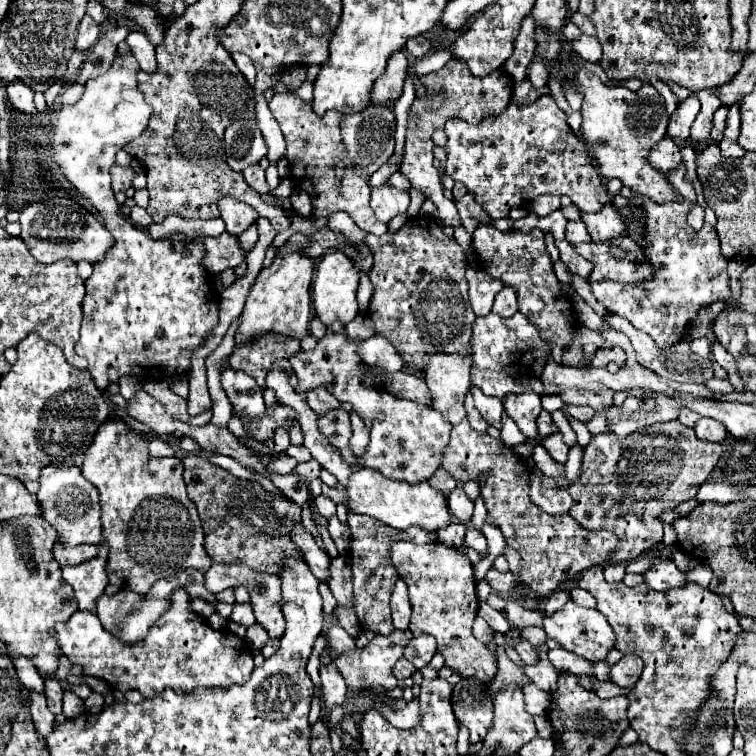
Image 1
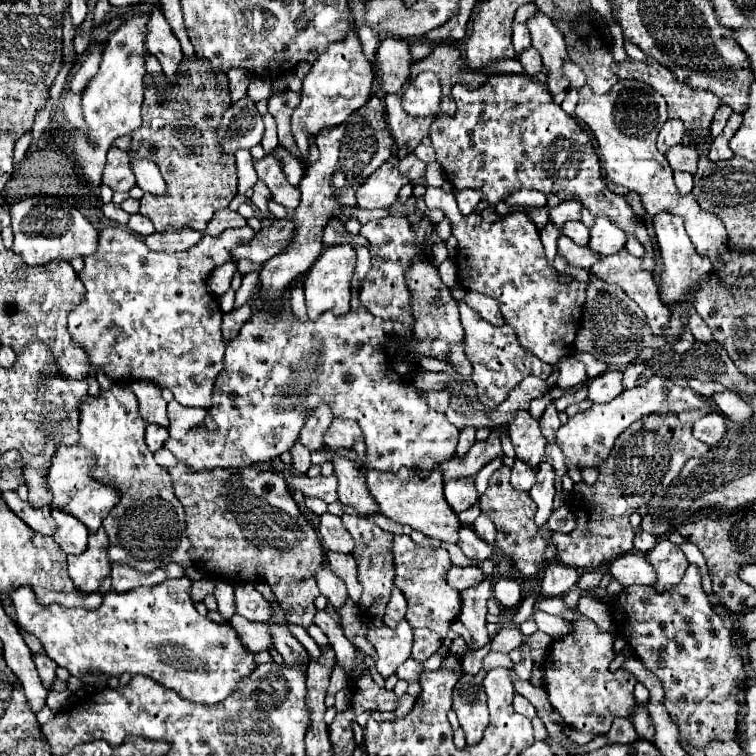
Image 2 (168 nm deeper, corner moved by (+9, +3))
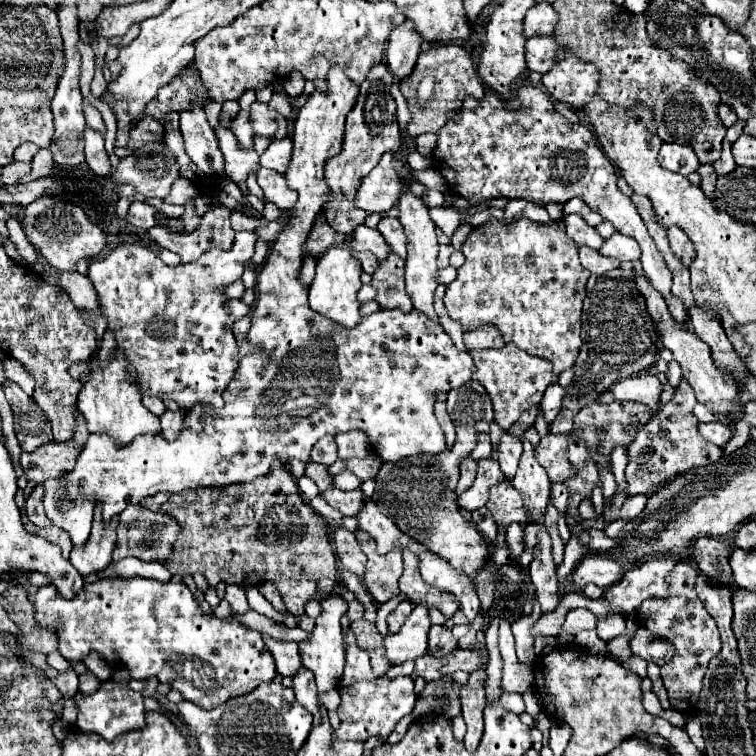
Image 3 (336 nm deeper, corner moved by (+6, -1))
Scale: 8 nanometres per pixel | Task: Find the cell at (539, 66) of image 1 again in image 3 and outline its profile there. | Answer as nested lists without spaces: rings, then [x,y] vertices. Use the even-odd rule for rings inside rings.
[[[542,36],[542,38],[530,38],[526,42],[526,62],[528,70],[546,74],[550,66],[554,66],[554,50],[558,50],[558,42],[554,36]]]

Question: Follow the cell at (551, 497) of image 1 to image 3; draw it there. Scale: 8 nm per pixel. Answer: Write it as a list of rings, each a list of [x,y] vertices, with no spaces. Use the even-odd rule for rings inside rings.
[[[504,434],[500,438],[498,452],[500,452],[500,460],[498,460],[500,468],[506,474],[506,478],[512,480],[516,476],[516,470],[518,470],[518,460],[520,460],[520,454],[522,454],[522,442],[518,438]]]

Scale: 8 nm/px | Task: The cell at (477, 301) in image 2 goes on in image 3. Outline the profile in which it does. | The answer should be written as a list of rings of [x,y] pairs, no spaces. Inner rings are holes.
[[[482,324],[472,332],[464,332],[464,344],[468,350],[480,348],[502,348],[504,340],[494,324]]]

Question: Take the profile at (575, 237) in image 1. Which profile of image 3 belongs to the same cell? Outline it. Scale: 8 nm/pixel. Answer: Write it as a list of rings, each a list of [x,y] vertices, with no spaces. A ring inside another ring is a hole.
[[[572,214],[572,216],[566,216],[564,218],[564,224],[566,224],[566,234],[578,244],[578,246],[590,246],[590,248],[600,248],[604,238],[592,228],[588,226],[578,214]]]

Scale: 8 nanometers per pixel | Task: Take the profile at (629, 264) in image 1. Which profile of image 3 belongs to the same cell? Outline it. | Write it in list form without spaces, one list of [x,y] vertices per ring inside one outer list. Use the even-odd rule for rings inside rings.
[[[634,270],[634,282],[636,282],[640,294],[642,294],[644,300],[646,300],[648,314],[650,314],[650,318],[652,318],[654,324],[656,324],[656,330],[658,330],[658,334],[660,334],[660,338],[662,338],[662,344],[674,354],[674,360],[682,366],[684,380],[694,388],[696,400],[702,402],[702,404],[706,404],[706,406],[716,414],[716,420],[722,420],[722,422],[732,424],[732,420],[728,420],[728,412],[730,412],[730,410],[744,410],[744,408],[738,408],[738,406],[732,404],[732,400],[738,396],[738,386],[734,386],[734,382],[724,382],[722,372],[716,370],[714,360],[710,358],[708,346],[706,346],[696,334],[688,334],[686,328],[682,328],[682,326],[678,326],[678,324],[674,322],[674,318],[670,316],[670,312],[668,312],[668,308],[666,308],[666,302],[664,302],[664,298],[662,298],[662,294],[650,286],[650,282],[644,278],[642,272],[636,272],[636,270]]]

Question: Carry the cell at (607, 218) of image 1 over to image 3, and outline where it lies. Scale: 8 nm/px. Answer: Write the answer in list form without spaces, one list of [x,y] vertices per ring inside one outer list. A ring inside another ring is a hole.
[[[618,232],[612,234],[608,240],[604,240],[598,252],[608,258],[618,258],[620,262],[632,262],[640,258],[640,246],[632,238],[626,238]]]

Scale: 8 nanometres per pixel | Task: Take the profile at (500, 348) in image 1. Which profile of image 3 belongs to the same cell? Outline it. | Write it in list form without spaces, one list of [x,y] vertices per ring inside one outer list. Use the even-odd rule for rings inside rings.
[[[512,342],[504,344],[504,348],[500,350],[486,348],[486,350],[472,350],[470,354],[476,364],[476,372],[472,374],[472,378],[478,380],[486,388],[488,396],[492,398],[496,424],[500,424],[500,428],[504,430],[508,430],[520,418],[524,410],[528,410],[534,404],[540,404],[550,384],[558,384],[558,376],[552,372],[550,362],[546,362],[544,358],[526,354]]]

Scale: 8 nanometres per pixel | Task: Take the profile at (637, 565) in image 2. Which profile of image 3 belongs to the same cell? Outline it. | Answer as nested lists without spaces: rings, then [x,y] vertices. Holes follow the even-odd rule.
[[[586,556],[582,564],[576,566],[572,578],[578,592],[582,592],[582,588],[588,582],[598,584],[600,588],[610,588],[618,584],[624,578],[624,574],[626,574],[626,568],[616,560],[608,560],[602,556]]]

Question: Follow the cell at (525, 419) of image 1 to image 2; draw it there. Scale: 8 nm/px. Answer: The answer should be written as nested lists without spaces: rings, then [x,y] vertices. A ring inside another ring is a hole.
[[[519,410],[509,424],[509,436],[515,448],[515,458],[537,470],[539,462],[545,458],[545,438],[539,430],[539,422],[533,420],[527,410]]]

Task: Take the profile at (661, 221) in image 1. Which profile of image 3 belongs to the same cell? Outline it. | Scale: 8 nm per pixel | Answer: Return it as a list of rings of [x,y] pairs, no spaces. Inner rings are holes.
[[[670,226],[668,228],[668,240],[670,240],[674,256],[680,258],[682,262],[692,262],[696,258],[696,250],[694,250],[690,238],[686,236],[686,232],[682,228]]]

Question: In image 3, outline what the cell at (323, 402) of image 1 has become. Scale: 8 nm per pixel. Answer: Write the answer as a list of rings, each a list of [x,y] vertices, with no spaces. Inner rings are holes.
[[[324,436],[320,438],[314,448],[312,448],[312,462],[320,462],[324,466],[330,466],[338,460],[336,456],[336,442],[334,436]]]

